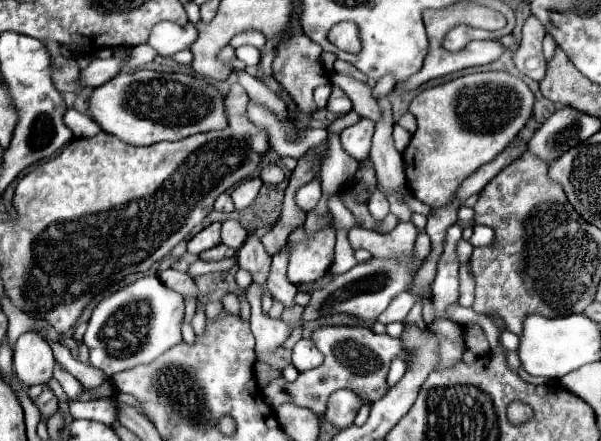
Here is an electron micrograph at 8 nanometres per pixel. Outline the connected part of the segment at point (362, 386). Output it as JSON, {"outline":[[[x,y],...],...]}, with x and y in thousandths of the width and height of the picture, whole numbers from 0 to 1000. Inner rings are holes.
{"outline":[[[537,737],[521,751],[521,778],[537,800],[537,823],[524,837],[498,846],[494,864],[481,868],[474,859],[461,859],[438,882],[441,914],[451,923],[464,923],[468,914],[488,914],[494,923],[517,927],[521,937],[534,941],[541,932],[544,905],[554,887],[584,882],[591,887],[604,914],[617,918],[634,905],[647,873],[644,873],[644,841],[651,819],[671,800],[671,782],[664,769],[621,755],[614,741],[581,741],[581,737]]]}

